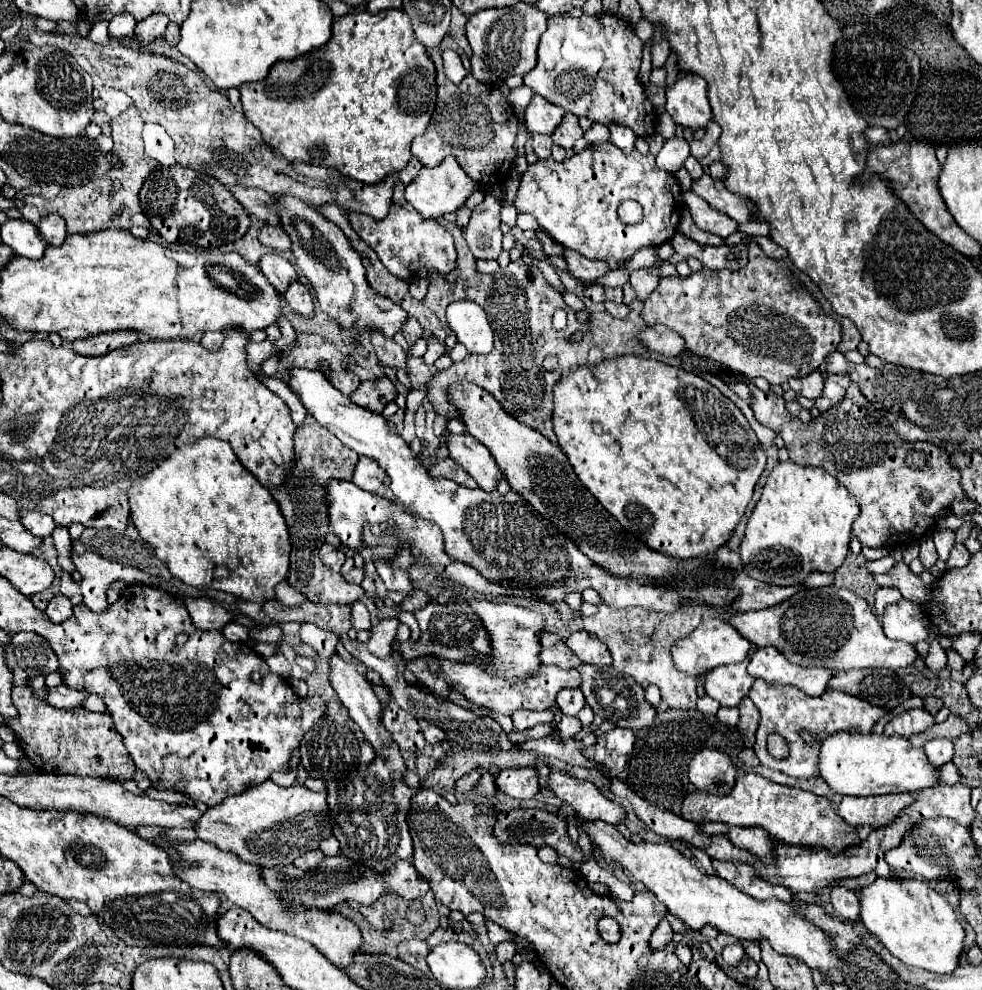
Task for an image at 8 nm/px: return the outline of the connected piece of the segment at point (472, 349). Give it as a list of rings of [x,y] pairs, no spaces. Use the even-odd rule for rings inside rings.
[[[467,300],[449,304],[447,324],[469,354],[489,354],[493,350],[493,330],[479,304]]]

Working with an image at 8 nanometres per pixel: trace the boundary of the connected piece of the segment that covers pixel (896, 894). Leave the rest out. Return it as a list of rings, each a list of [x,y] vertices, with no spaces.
[[[877,878],[859,892],[863,926],[903,964],[935,974],[951,974],[959,966],[965,928],[949,902],[919,880]]]

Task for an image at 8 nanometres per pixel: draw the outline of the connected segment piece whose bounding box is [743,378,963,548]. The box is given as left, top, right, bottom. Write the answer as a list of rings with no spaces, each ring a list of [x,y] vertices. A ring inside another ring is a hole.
[[[743,378],[743,382],[751,390],[751,398],[753,398],[751,410],[753,410],[755,418],[785,440],[785,448],[789,450],[791,462],[795,462],[799,466],[821,466],[825,472],[835,476],[843,486],[847,486],[847,490],[857,498],[859,506],[861,506],[861,514],[853,522],[853,536],[857,536],[863,546],[895,548],[897,544],[899,546],[913,544],[913,538],[925,536],[925,532],[929,530],[929,520],[935,520],[941,510],[951,506],[953,500],[963,500],[963,492],[961,492],[961,484],[959,484],[961,478],[959,478],[959,472],[949,466],[949,454],[937,446],[935,448],[931,446],[929,448],[931,452],[923,452],[925,460],[927,460],[925,468],[923,470],[909,468],[905,464],[905,454],[913,448],[913,444],[901,442],[899,436],[887,428],[883,418],[879,418],[879,414],[875,414],[875,408],[867,402],[867,398],[863,398],[863,394],[859,392],[859,386],[851,384],[847,388],[845,398],[839,404],[835,404],[831,410],[817,416],[813,422],[801,424],[797,418],[789,416],[789,412],[785,408],[785,400],[781,396],[775,396],[773,392],[761,392],[749,378]],[[921,490],[927,490],[931,494],[929,504],[923,504],[919,500]]]

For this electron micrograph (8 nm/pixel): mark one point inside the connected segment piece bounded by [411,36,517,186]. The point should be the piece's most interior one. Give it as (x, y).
(473, 121)

